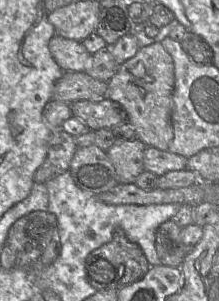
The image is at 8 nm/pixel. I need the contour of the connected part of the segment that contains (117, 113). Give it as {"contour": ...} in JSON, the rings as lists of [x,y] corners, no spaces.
{"contour":[[[109,98],[80,100],[69,105],[72,116],[81,120],[92,131],[112,129],[128,121],[125,109]]]}

